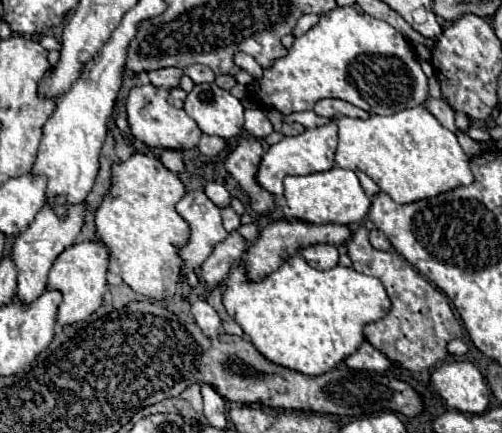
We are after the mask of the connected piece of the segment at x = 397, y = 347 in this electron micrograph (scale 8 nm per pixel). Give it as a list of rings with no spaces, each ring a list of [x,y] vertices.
[[[360,226],[348,242],[348,256],[354,270],[382,280],[392,302],[390,312],[382,320],[364,326],[364,338],[390,362],[396,362],[412,372],[430,370],[436,364],[444,362],[448,358],[446,344],[454,338],[462,338],[462,328],[448,304],[448,298],[400,254],[372,248],[372,244],[368,242],[368,230],[364,226]]]

